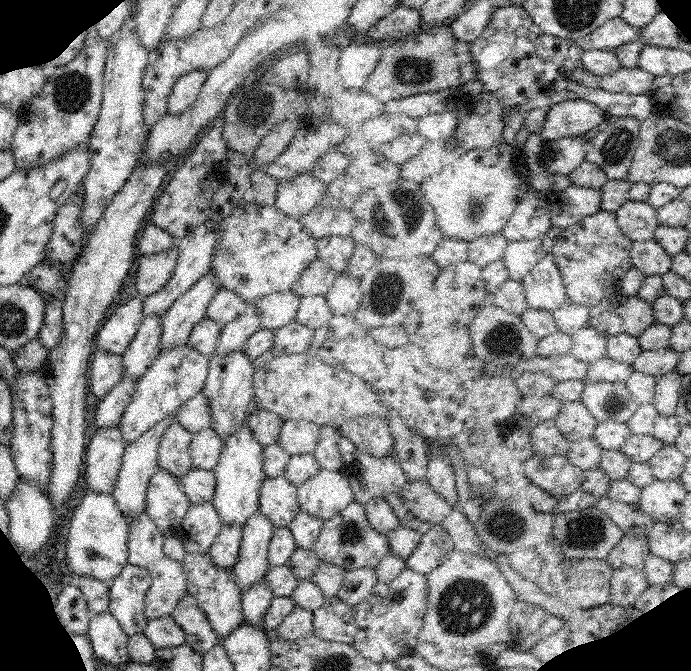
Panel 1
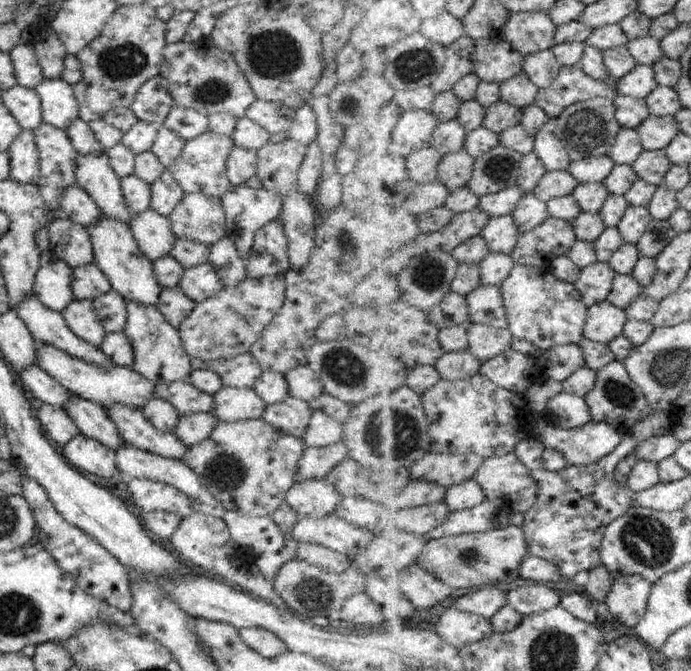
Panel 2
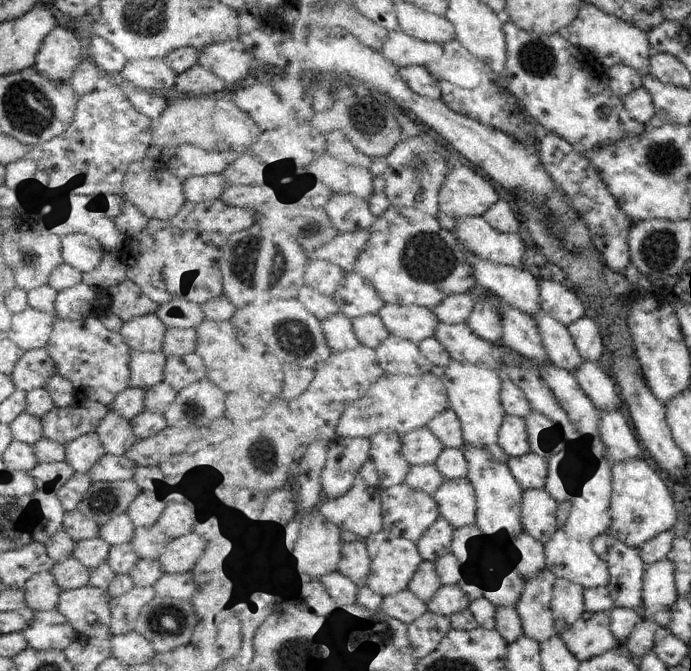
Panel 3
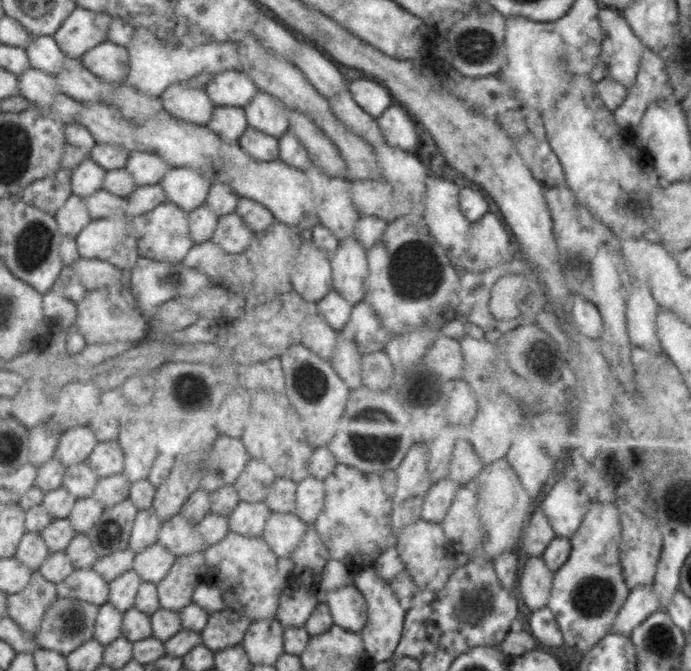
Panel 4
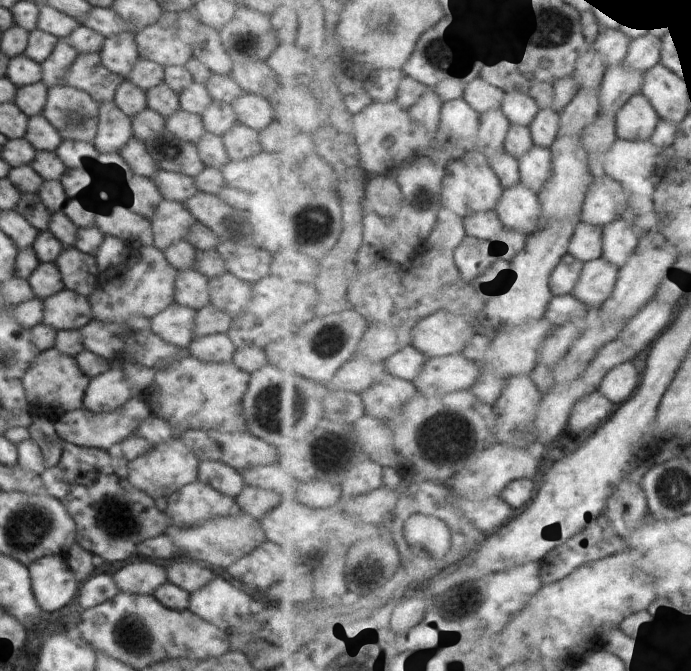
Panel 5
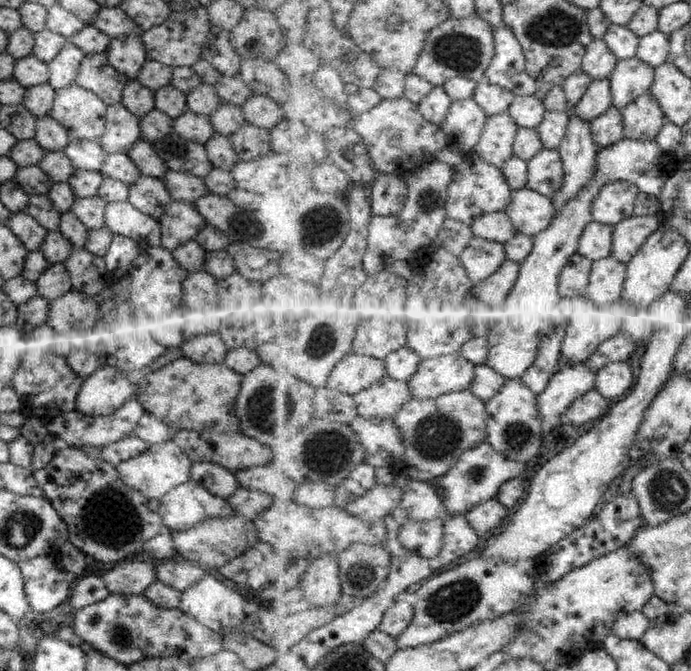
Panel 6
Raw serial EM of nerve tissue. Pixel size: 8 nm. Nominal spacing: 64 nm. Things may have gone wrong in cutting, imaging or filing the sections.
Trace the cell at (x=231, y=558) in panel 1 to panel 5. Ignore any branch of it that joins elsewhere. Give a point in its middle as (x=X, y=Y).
(x=599, y=138)

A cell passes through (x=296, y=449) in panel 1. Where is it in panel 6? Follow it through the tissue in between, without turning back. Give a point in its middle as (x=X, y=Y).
(x=480, y=259)

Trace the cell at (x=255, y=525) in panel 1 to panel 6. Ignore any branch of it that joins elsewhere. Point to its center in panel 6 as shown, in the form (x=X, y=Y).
(x=597, y=99)

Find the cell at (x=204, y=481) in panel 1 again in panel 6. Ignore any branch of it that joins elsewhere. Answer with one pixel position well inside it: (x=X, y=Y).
(x=595, y=243)

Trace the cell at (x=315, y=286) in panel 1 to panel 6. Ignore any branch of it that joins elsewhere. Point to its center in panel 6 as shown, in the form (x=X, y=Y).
(x=382, y=401)

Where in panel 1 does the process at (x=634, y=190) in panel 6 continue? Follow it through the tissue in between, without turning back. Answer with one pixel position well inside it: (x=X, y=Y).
(x=201, y=521)

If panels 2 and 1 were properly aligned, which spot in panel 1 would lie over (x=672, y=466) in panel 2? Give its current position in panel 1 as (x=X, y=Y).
(x=633, y=58)

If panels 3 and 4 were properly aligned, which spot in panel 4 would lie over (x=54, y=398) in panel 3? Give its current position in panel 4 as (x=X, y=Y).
(x=199, y=605)

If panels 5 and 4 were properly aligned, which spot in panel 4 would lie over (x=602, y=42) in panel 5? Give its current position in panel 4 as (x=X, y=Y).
(x=28, y=92)

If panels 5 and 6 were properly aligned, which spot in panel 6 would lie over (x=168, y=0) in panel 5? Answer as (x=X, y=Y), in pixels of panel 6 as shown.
(x=175, y=0)

